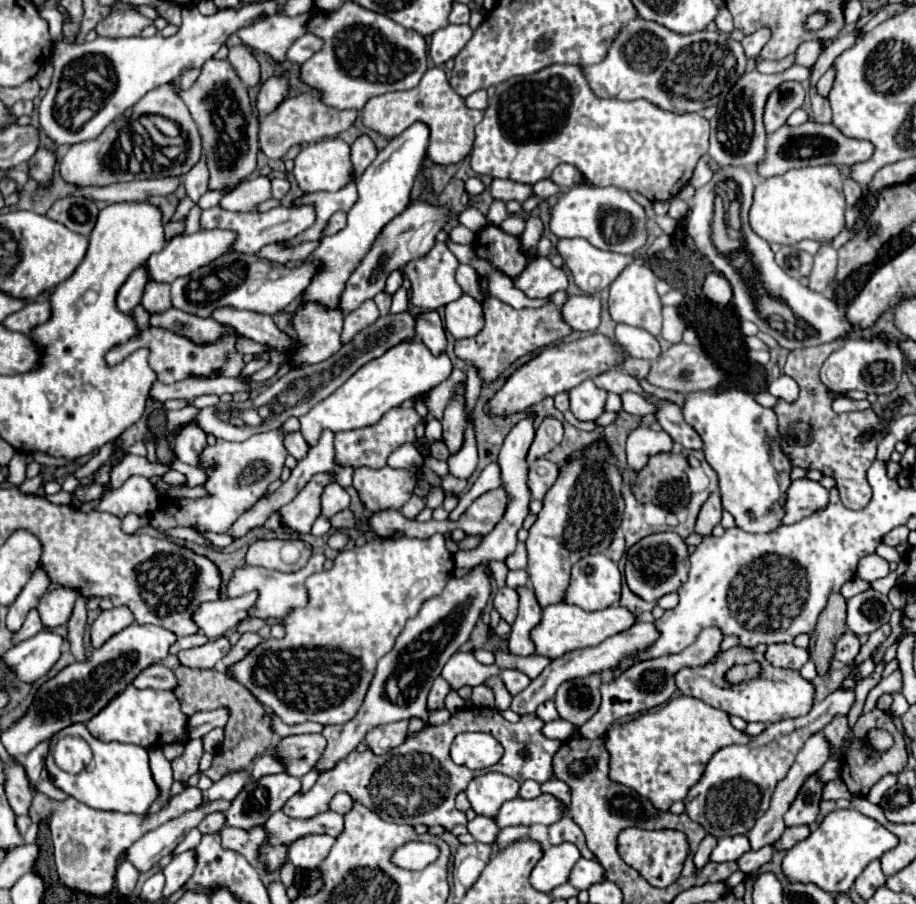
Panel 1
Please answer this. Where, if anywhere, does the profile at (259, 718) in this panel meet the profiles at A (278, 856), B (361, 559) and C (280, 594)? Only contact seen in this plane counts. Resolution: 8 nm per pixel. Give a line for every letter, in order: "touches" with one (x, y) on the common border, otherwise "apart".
A: apart
B: touches (250, 692)
C: apart

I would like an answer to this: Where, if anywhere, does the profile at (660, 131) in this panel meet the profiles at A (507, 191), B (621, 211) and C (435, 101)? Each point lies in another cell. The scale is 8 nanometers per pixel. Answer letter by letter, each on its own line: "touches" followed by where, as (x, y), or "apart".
A: touches (513, 180)
B: touches (607, 185)
C: touches (474, 133)

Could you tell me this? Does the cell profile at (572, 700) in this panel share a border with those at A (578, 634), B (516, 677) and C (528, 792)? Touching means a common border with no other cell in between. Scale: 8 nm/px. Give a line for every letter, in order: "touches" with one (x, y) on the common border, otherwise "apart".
A: apart
B: apart
C: apart

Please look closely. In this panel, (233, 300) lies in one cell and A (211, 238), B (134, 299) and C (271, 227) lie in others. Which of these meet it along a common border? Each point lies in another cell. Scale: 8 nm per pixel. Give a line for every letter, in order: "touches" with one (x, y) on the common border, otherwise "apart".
A: touches (199, 267)
B: apart
C: touches (242, 252)

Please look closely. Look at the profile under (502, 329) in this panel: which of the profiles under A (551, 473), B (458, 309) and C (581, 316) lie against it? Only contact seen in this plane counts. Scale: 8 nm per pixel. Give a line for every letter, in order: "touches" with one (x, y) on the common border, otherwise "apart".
A: apart
B: touches (480, 331)
C: touches (563, 320)

